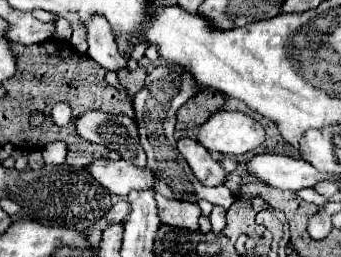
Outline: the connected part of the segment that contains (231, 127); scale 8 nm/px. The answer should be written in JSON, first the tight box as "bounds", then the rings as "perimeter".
{"bounds":[197,111,265,157],"perimeter":[[[217,111],[197,131],[197,143],[211,153],[243,157],[265,141],[265,129],[239,111]]]}

